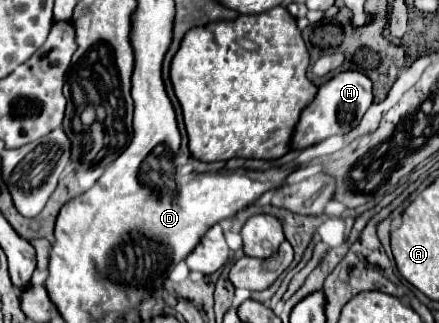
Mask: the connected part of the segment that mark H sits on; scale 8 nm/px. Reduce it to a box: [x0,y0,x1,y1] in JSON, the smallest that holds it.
[292,71,372,149]

